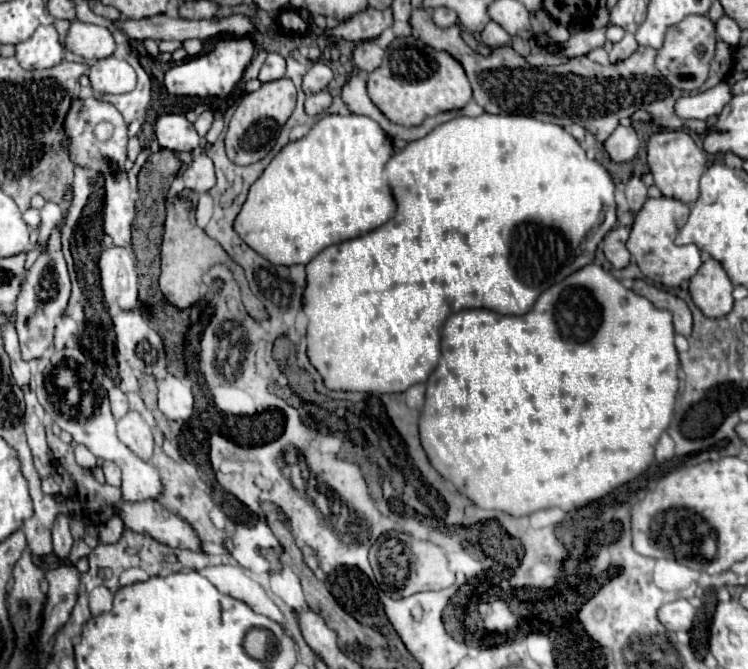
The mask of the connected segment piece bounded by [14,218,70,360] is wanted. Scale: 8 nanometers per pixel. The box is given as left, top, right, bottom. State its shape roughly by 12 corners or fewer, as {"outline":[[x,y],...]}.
{"outline":[[62,224],[16,302],[22,358],[44,356],[70,300]]}

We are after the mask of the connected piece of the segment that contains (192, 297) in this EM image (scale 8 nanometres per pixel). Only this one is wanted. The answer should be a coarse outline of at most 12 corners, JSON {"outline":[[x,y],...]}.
{"outline":[[196,194],[166,200],[160,290],[176,308],[198,300],[202,274],[226,264],[248,314],[268,312],[244,270],[194,222]]}

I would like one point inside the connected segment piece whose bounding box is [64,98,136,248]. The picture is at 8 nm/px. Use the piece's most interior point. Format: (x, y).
(108, 156)

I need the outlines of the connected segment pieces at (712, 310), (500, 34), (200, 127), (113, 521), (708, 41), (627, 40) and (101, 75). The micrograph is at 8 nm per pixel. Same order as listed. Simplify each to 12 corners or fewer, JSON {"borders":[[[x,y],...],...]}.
{"borders":[[[706,258],[690,278],[692,300],[708,318],[732,310],[728,274]],[[496,22],[482,30],[482,42],[490,48],[504,46],[510,36]],[[210,112],[196,118],[194,128],[200,136],[206,136],[214,120]],[[112,516],[100,526],[104,544],[118,542],[124,532],[124,522]],[[686,16],[668,30],[656,66],[692,92],[708,78],[714,22]],[[626,34],[610,50],[610,62],[618,62],[634,54],[638,42],[634,34]],[[110,56],[92,64],[90,84],[102,94],[136,88],[136,72]]]}

